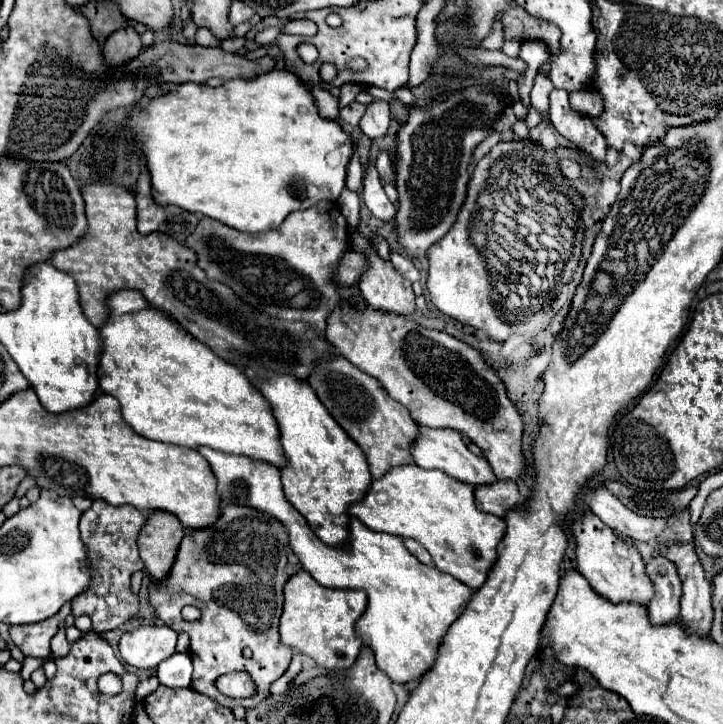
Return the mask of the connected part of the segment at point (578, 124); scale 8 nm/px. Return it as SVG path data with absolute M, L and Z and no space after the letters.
M553 89L551 95L551 123L555 129L569 139L577 149L587 153L591 159L605 163L605 151L607 143L603 135L597 131L597 127L591 123L587 115L575 113L569 107L569 93L563 89Z

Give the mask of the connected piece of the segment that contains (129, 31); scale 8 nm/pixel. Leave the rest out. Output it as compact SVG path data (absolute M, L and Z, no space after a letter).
M125 27L119 29L117 33L113 33L105 45L103 45L103 57L107 67L121 67L125 63L129 63L131 59L135 59L139 53L143 51L143 43L139 33L133 27Z

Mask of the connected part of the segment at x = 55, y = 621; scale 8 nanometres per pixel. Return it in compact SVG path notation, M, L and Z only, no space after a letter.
M65 603L61 607L61 611L57 615L53 615L51 619L45 619L41 623L33 623L33 625L13 625L13 627L9 627L9 637L21 649L21 653L25 657L47 659L49 653L51 653L49 641L57 633L59 623L69 613L71 613L71 605Z

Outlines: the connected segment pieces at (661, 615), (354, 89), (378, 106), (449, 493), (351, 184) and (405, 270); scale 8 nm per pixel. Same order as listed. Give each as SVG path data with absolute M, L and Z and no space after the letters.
M657 555L651 557L645 567L655 587L655 593L647 605L651 623L663 625L675 621L679 617L679 599L681 599L681 579L677 575L675 565Z
M347 83L347 85L343 85L343 87L341 87L341 97L339 97L341 105L347 105L347 103L355 101L357 93L361 93L361 91L363 91L363 87L357 85L357 83Z
M375 101L367 107L363 119L359 121L359 127L369 139L377 139L377 137L387 133L389 121L391 121L389 105L385 101Z
M403 465L403 467L391 469L385 477L375 479L371 483L371 489L367 491L365 499L351 505L349 513L373 531L399 535L403 539L413 537L429 551L429 555L439 571L453 575L455 579L465 583L469 589L477 591L487 581L487 575L497 561L497 545L503 539L507 525L505 525L505 519L479 511L475 507L473 491L475 491L475 487L467 487L467 483L455 483L453 479L447 479L447 475L443 475L443 471L423 471L417 465Z
M353 153L349 159L349 167L347 167L347 177L345 177L345 185L351 191L359 191L363 185L363 169L359 163L359 155Z
M391 251L391 263L393 263L393 267L405 277L405 279L409 279L409 281L419 281L419 271L417 271L417 267L413 265L413 261L411 261L411 257L407 257L407 255L403 255L403 253L399 253L399 251Z

